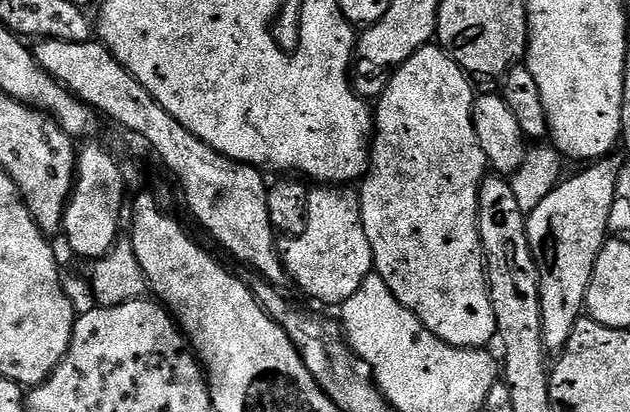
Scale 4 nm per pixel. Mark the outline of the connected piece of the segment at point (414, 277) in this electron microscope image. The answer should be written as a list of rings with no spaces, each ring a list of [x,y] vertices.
[[[436,43],[423,46],[407,63],[403,63],[393,72],[393,78],[387,83],[387,87],[380,90],[375,112],[373,114],[373,136],[371,138],[371,152],[369,155],[369,172],[360,182],[359,198],[363,230],[367,233],[367,240],[373,252],[373,268],[376,276],[391,287],[391,295],[407,307],[407,311],[414,313],[439,339],[443,339],[449,345],[460,349],[485,349],[489,340],[497,337],[497,324],[495,323],[495,311],[491,307],[489,298],[489,279],[485,271],[485,252],[481,246],[479,235],[479,223],[477,222],[477,204],[479,203],[479,187],[481,181],[487,176],[487,162],[483,155],[483,147],[479,147],[479,139],[475,135],[475,123],[473,122],[473,93],[474,82],[470,74],[460,69],[449,58],[449,54]]]

